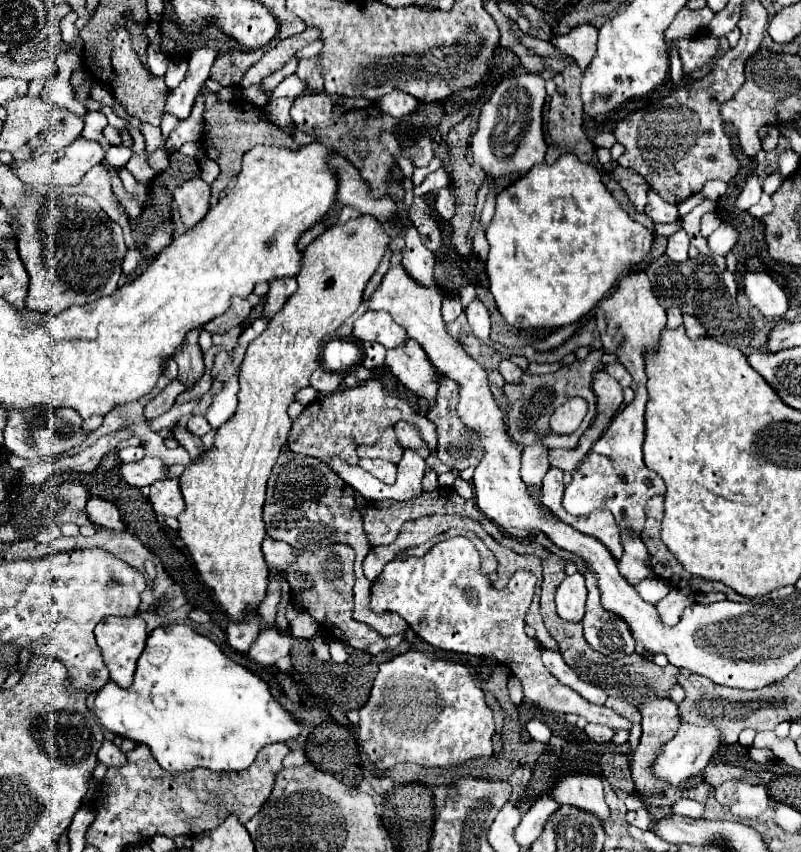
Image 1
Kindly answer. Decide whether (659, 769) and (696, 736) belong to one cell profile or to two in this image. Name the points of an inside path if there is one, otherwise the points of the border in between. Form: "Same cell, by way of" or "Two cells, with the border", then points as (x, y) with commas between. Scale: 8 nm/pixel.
Same cell, by way of (674, 768)

